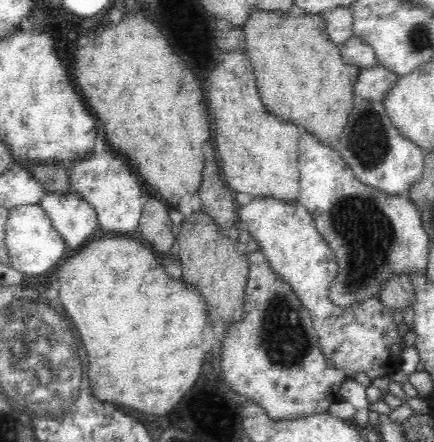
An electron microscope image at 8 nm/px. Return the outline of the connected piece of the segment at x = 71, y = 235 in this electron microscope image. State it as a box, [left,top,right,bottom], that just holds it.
[39,192,98,253]

